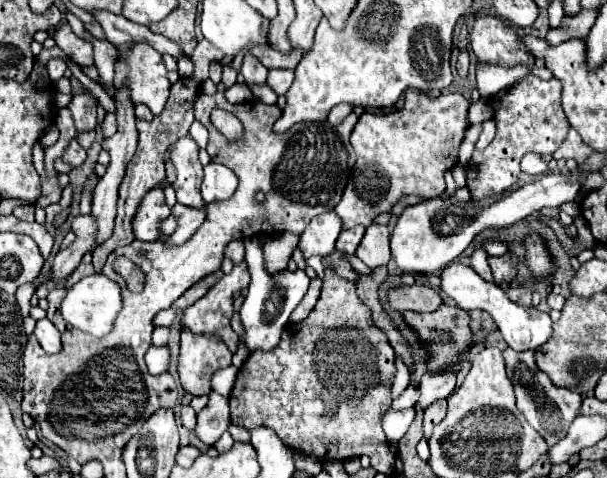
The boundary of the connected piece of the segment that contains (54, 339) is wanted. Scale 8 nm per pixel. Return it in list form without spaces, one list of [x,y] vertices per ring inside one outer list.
[[[40,319],[36,323],[34,335],[38,337],[38,341],[46,353],[58,353],[60,351],[60,331],[48,319]]]

